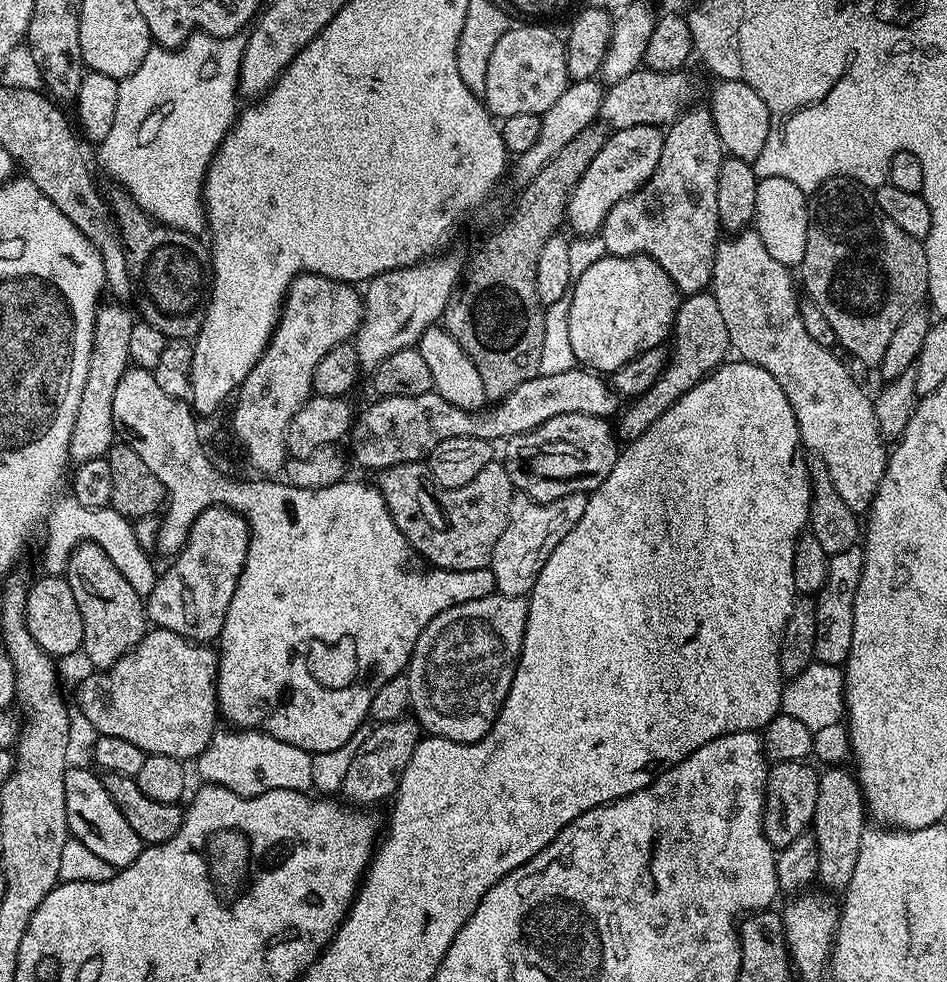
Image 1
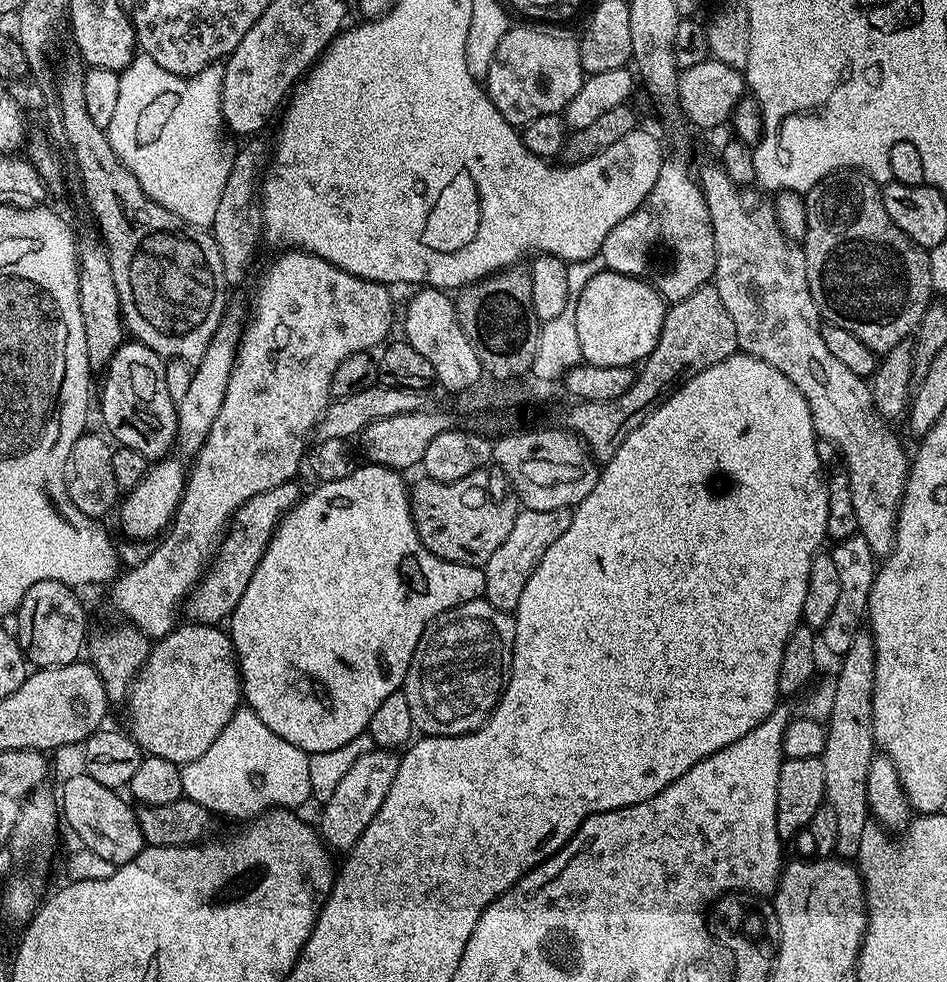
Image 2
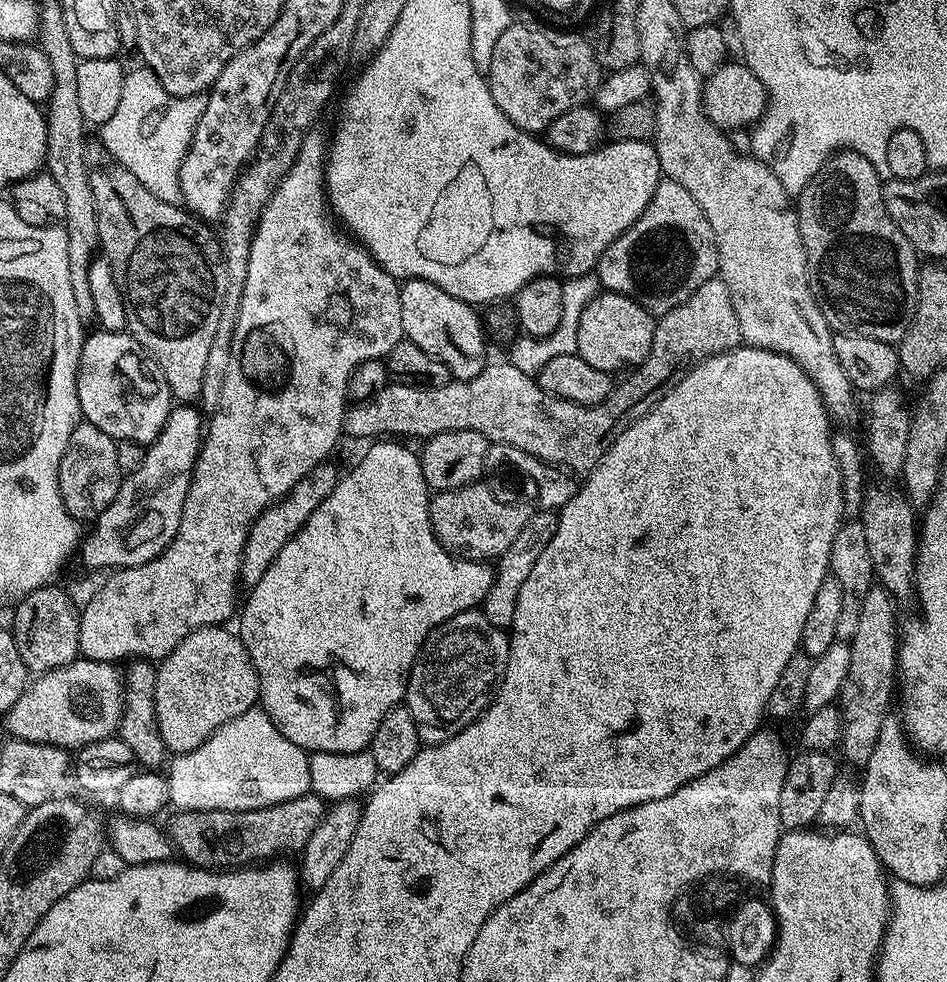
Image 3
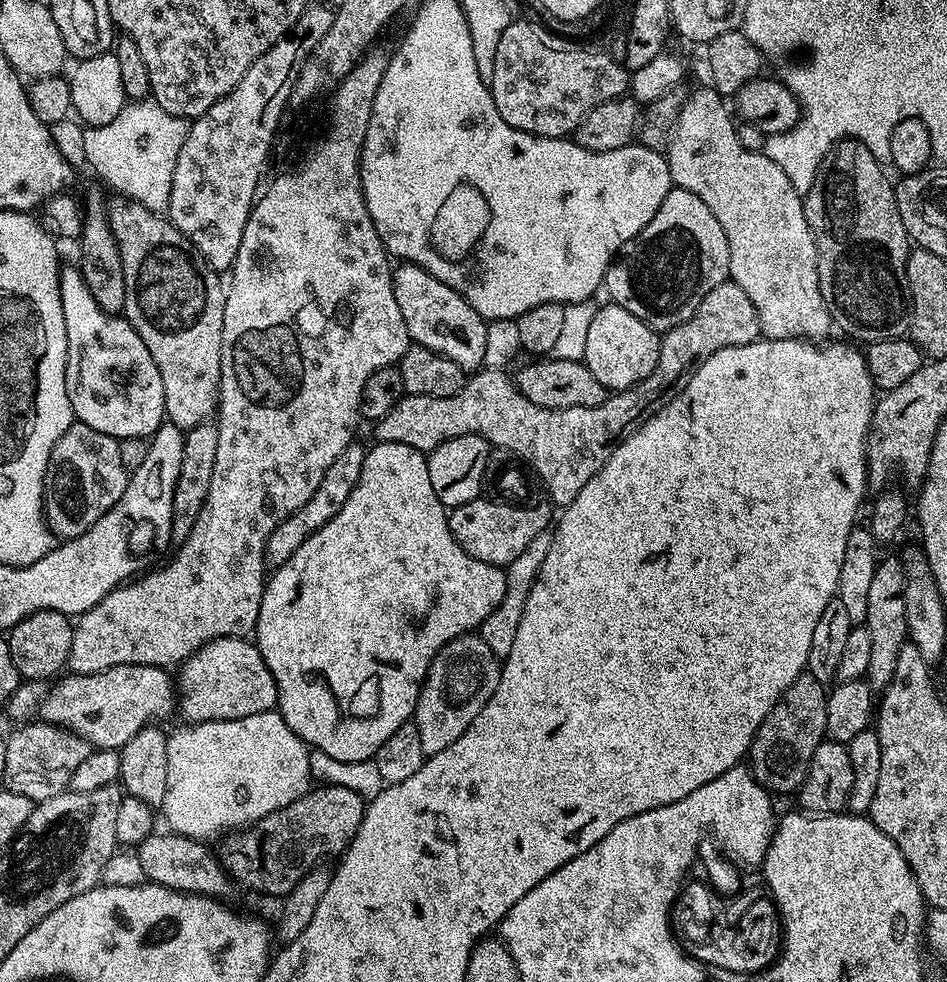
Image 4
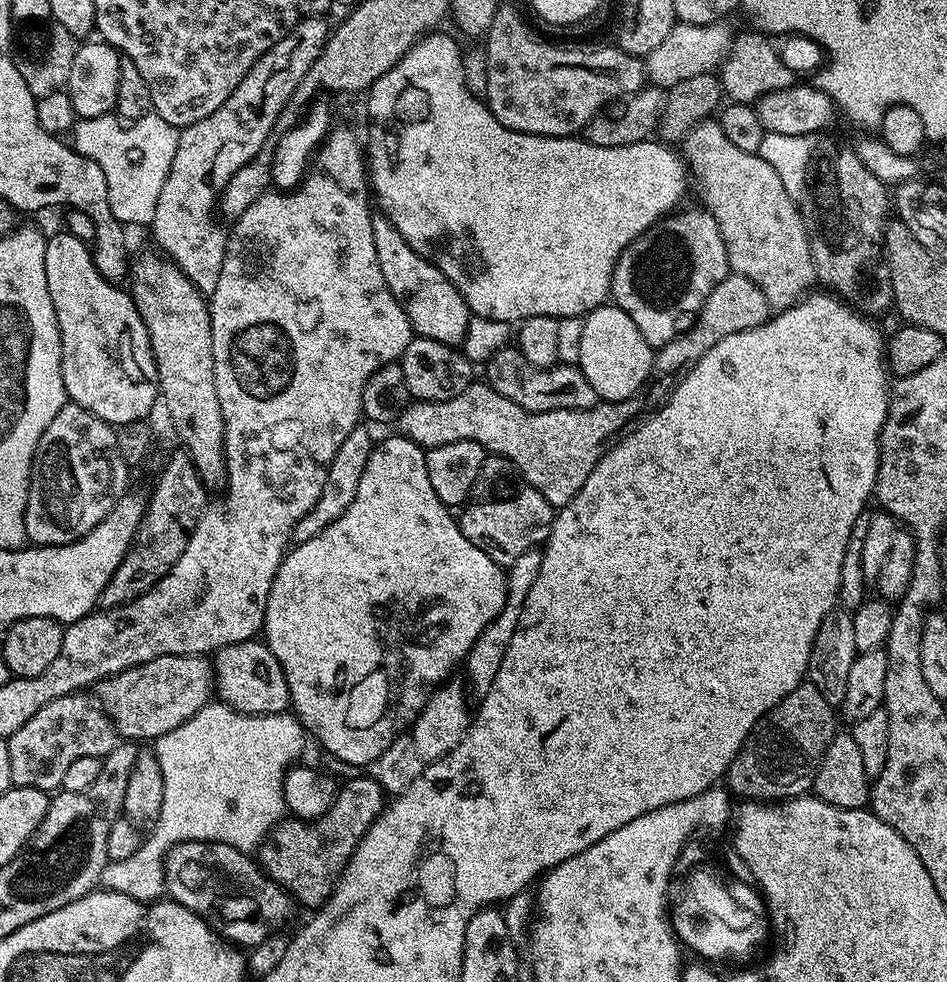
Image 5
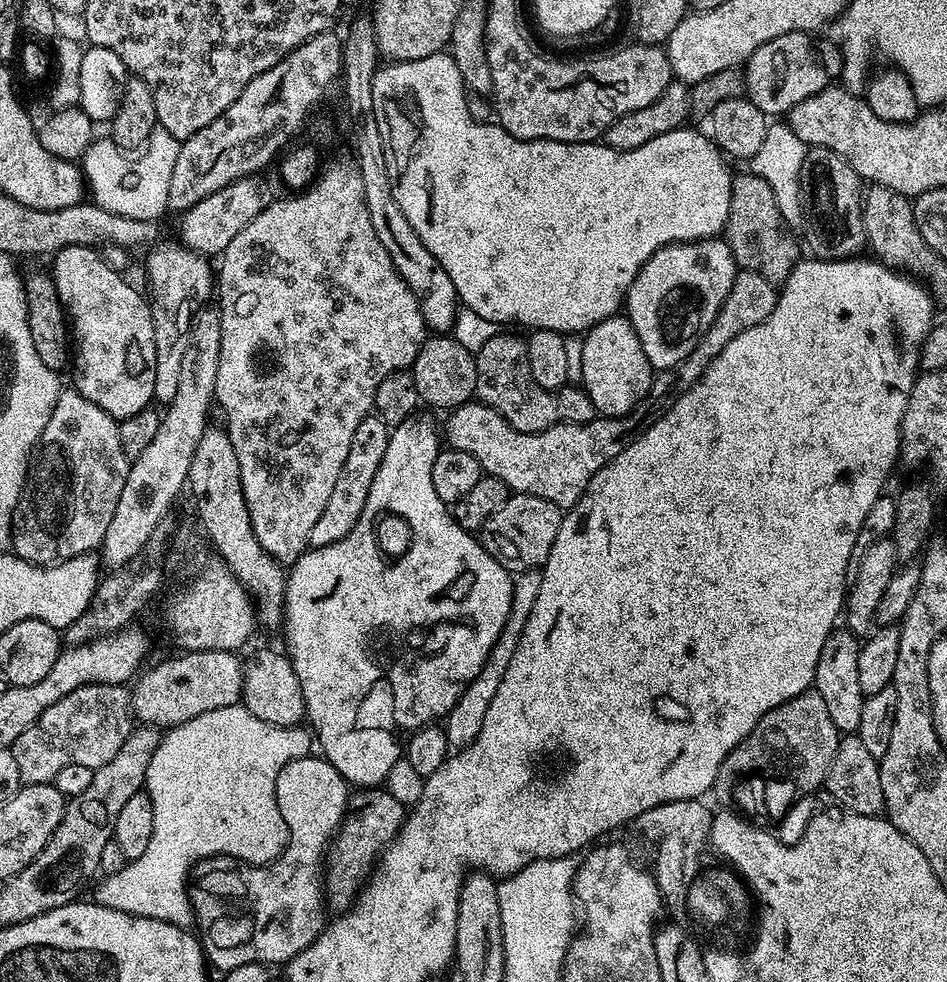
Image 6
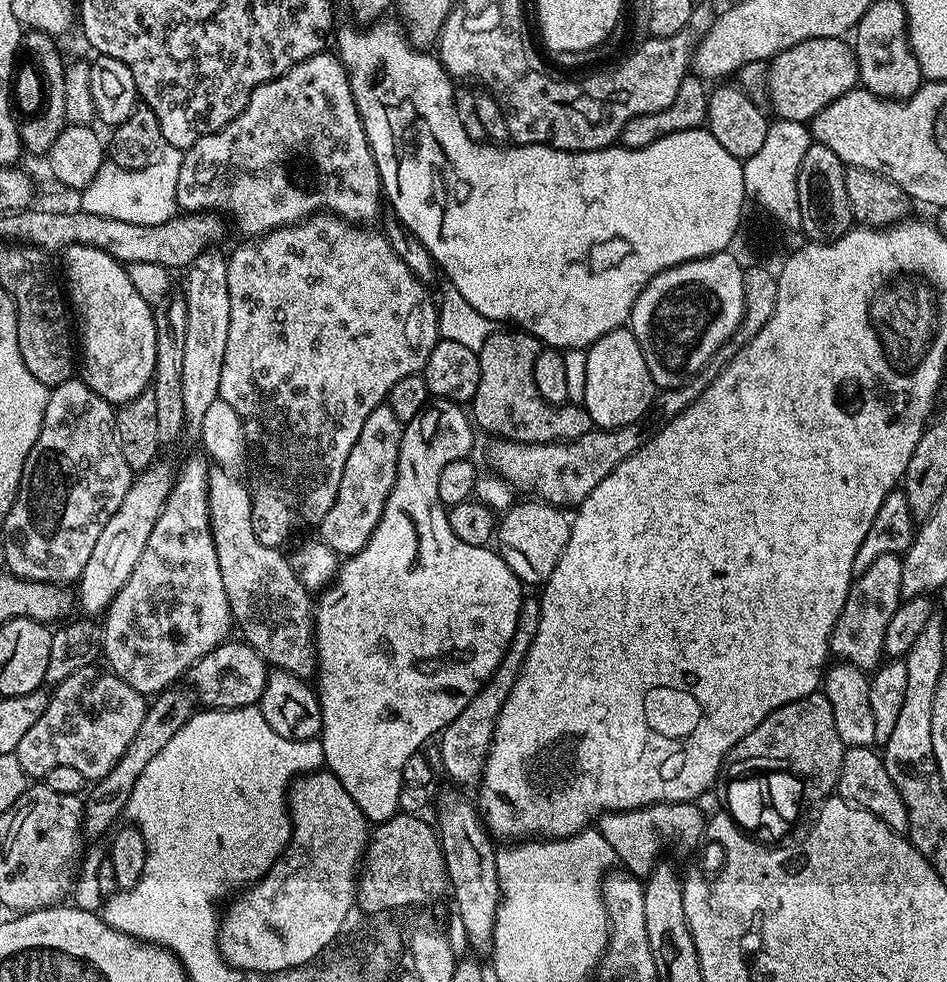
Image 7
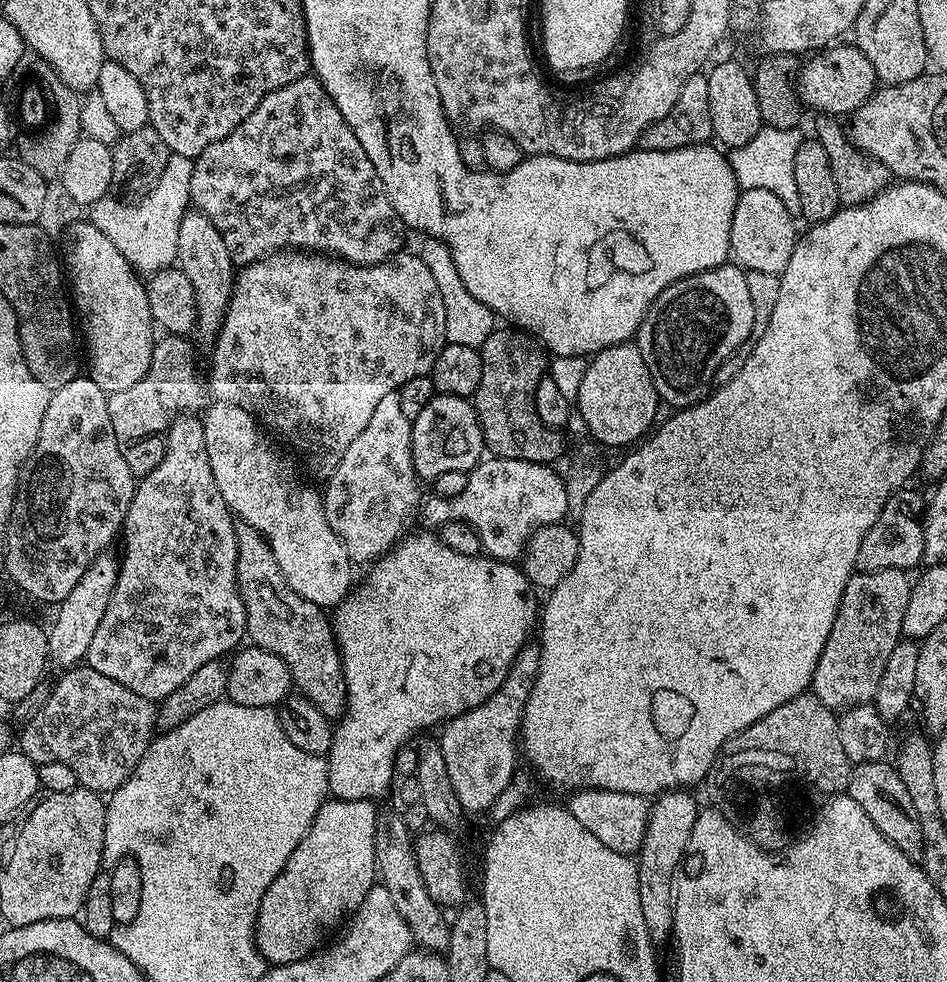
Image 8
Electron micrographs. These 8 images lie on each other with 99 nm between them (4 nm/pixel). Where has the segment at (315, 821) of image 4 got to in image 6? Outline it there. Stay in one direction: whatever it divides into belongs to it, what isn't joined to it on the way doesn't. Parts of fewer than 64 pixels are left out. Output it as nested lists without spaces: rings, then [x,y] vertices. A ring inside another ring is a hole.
[[[383,787],[365,788],[351,793],[344,822],[333,836],[324,866],[324,898],[329,909],[339,914],[347,912],[356,902],[360,889],[368,883],[381,852],[388,847],[404,824],[406,805]]]

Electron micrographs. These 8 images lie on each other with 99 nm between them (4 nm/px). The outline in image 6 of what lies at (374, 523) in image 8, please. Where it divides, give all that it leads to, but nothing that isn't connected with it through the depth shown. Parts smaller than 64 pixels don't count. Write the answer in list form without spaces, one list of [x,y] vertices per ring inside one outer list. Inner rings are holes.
[[[370,414],[362,422],[358,422],[358,430],[354,430],[354,442],[350,442],[350,454],[342,466],[342,474],[338,474],[338,482],[334,485],[334,494],[330,494],[330,502],[326,510],[322,510],[322,518],[310,530],[309,545],[321,548],[341,540],[358,522],[362,514],[362,506],[366,506],[366,498],[370,494],[370,482],[374,482],[374,474],[382,466],[382,454],[386,454],[390,429],[382,418]]]

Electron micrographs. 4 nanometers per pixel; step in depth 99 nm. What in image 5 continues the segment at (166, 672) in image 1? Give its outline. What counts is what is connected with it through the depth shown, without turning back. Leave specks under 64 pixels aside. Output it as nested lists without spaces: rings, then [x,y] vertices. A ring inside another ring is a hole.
[[[256,638],[219,648],[214,653],[214,692],[235,712],[245,712],[251,716],[287,712],[290,708],[282,666],[267,644]]]

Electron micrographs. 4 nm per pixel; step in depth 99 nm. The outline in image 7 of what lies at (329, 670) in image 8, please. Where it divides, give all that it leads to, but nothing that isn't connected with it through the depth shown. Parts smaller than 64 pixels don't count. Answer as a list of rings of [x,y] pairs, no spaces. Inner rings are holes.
[[[212,466],[208,470],[208,505],[210,506],[210,530],[214,534],[214,544],[218,550],[218,567],[222,569],[222,587],[226,589],[226,598],[230,602],[232,618],[238,632],[241,632],[243,643],[250,645],[253,650],[264,659],[264,663],[281,672],[289,672],[301,678],[315,677],[318,671],[316,663],[316,637],[314,635],[314,600],[309,590],[301,582],[299,575],[292,568],[291,559],[279,548],[262,546],[258,542],[258,534],[254,534],[254,522],[252,521],[252,492],[239,480],[239,475],[233,474],[222,467]]]

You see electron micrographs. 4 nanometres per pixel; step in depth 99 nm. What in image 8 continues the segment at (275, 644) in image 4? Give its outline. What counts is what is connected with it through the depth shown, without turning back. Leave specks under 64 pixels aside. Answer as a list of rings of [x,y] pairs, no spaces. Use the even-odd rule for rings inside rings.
[[[437,394],[422,409],[422,414],[412,421],[412,457],[414,470],[421,481],[435,481],[438,474],[446,474],[446,470],[463,472],[471,470],[480,463],[485,455],[484,435],[480,429],[480,420],[476,417],[476,409],[471,399],[463,396],[445,396]],[[420,532],[417,536],[405,535],[392,551],[375,561],[367,572],[368,577],[365,578],[364,585],[360,589],[357,587],[340,604],[337,604],[331,613],[333,616],[330,616],[330,627],[333,634],[336,635],[336,647],[340,649],[340,664],[344,667],[348,702],[344,715],[339,717],[338,723],[335,725],[332,745],[326,759],[328,761],[328,790],[335,799],[376,802],[379,801],[379,796],[384,796],[387,792],[389,795],[394,784],[394,777],[397,775],[396,755],[399,754],[400,747],[411,736],[418,735],[423,728],[428,728],[431,724],[440,726],[458,714],[466,714],[470,710],[474,710],[474,706],[486,702],[486,698],[490,698],[490,694],[494,694],[498,690],[498,686],[502,686],[518,650],[522,650],[522,646],[529,643],[531,636],[528,635],[531,632],[533,635],[534,625],[538,620],[538,600],[536,604],[535,594],[537,595],[537,593],[530,590],[527,578],[515,563],[507,560],[493,560],[487,554],[478,556],[454,554],[454,550],[450,550],[450,546],[446,546],[440,541],[439,535],[432,533],[431,536],[428,532]]]

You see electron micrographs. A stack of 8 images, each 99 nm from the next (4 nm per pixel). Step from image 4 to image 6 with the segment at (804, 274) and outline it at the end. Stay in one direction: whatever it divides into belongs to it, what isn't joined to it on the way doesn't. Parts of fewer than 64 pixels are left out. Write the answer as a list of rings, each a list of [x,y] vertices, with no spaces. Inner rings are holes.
[[[737,175],[732,181],[730,214],[726,225],[726,239],[737,265],[749,272],[762,274],[772,284],[783,285],[802,256],[801,245],[798,240],[796,245],[792,236],[795,236],[793,229],[784,223],[770,186],[757,176]]]

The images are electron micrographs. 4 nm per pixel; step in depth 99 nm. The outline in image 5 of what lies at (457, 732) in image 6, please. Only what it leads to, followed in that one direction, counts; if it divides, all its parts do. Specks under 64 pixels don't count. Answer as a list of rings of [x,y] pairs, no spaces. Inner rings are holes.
[[[539,547],[526,550],[526,554],[519,556],[507,569],[506,579],[508,581],[508,593],[504,608],[498,616],[488,623],[486,630],[478,634],[474,646],[468,651],[466,669],[468,668],[468,684],[472,687],[471,695],[483,698],[490,690],[494,677],[498,675],[498,666],[502,666],[502,658],[506,658],[506,646],[510,646],[510,638],[514,638],[514,630],[518,626],[518,618],[522,606],[526,602],[526,594],[530,594],[530,586],[534,586],[534,578],[538,578],[538,570],[542,570],[543,551]]]

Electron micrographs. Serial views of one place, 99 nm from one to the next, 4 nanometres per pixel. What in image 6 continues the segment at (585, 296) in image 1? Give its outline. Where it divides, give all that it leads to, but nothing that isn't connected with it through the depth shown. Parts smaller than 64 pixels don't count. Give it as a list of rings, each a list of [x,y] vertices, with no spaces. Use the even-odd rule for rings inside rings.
[[[617,314],[598,322],[583,333],[582,378],[579,383],[596,407],[601,417],[624,416],[640,400],[652,385],[654,369],[634,334],[634,326],[627,315]]]

